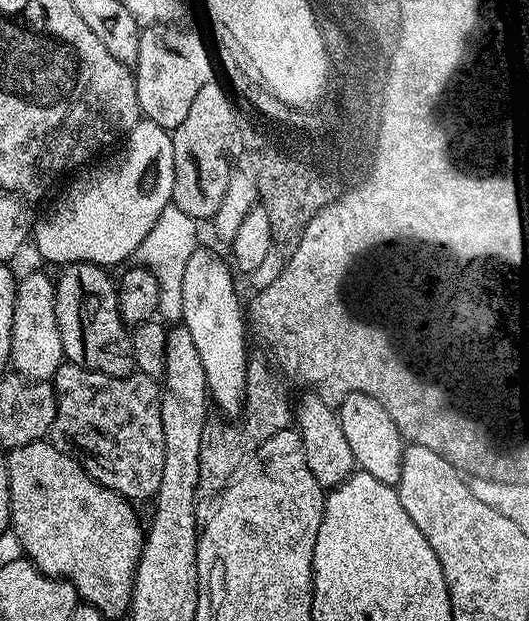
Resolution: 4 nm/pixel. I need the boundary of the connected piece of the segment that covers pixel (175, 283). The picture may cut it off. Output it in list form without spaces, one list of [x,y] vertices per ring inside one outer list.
[[[171,202],[166,205],[166,209],[162,211],[160,218],[137,250],[137,259],[142,259],[139,261],[158,279],[158,312],[163,321],[178,322],[184,314],[183,291],[181,290],[184,268],[195,248],[199,247],[198,228],[196,221],[188,218],[184,210],[180,210]]]

